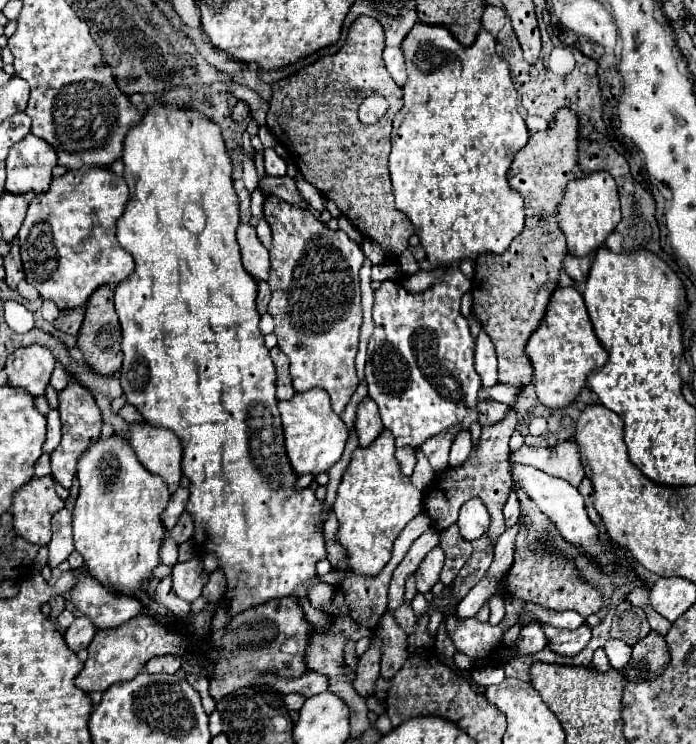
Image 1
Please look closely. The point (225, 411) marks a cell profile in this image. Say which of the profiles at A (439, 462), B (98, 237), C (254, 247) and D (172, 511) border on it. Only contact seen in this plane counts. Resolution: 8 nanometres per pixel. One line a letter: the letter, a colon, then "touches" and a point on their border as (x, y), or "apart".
A: apart
B: touches (116, 236)
C: touches (241, 255)
D: touches (188, 498)

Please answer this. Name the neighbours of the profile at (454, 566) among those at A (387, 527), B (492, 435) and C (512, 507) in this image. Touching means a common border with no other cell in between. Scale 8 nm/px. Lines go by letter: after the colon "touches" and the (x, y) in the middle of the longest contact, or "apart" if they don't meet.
A: apart
B: touches (447, 527)
C: apart

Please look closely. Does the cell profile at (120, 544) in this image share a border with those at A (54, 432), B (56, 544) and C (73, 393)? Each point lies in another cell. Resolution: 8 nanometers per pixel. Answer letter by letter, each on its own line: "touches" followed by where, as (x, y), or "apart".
A: apart
B: touches (73, 541)
C: touches (82, 456)

